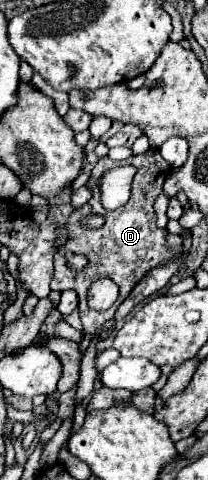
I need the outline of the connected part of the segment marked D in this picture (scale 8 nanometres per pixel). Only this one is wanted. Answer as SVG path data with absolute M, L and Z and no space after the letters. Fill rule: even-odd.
M149 149L147 153L143 155L133 155L125 161L111 161L109 157L103 157L97 161L97 165L93 167L93 173L91 173L91 179L89 179L89 187L79 187L77 191L73 191L73 207L81 207L85 205L89 199L89 211L95 213L95 215L103 215L105 217L105 223L103 227L95 229L93 235L83 235L83 225L79 223L79 219L83 217L83 211L75 211L71 217L69 217L69 239L63 241L61 245L61 253L57 253L55 257L55 275L53 275L53 281L51 281L51 289L73 289L77 295L79 295L79 311L81 311L81 321L83 321L83 335L87 333L95 333L103 327L105 321L113 319L117 307L121 305L121 301L133 291L133 287L157 265L161 265L163 261L169 261L173 259L177 253L173 253L167 245L167 231L165 229L159 229L157 227L157 215L155 215L155 209L153 209L153 203L155 203L155 197L161 193L163 189L163 183L169 175L171 167L169 163L159 155L157 149ZM123 165L133 165L137 169L135 177L133 177L133 183L131 183L131 199L127 201L127 205L115 209L115 211L107 211L103 209L101 205L101 193L99 193L99 183L105 169L111 169L111 167L123 167ZM71 251L75 255L85 255L89 265L85 267L85 271L81 273L75 273L69 269L67 265L67 259L65 259L65 253ZM97 279L111 279L113 283L119 285L119 299L113 303L111 309L103 311L103 313L97 313L95 309L91 309L87 305L87 291L91 287L91 283L95 283Z

